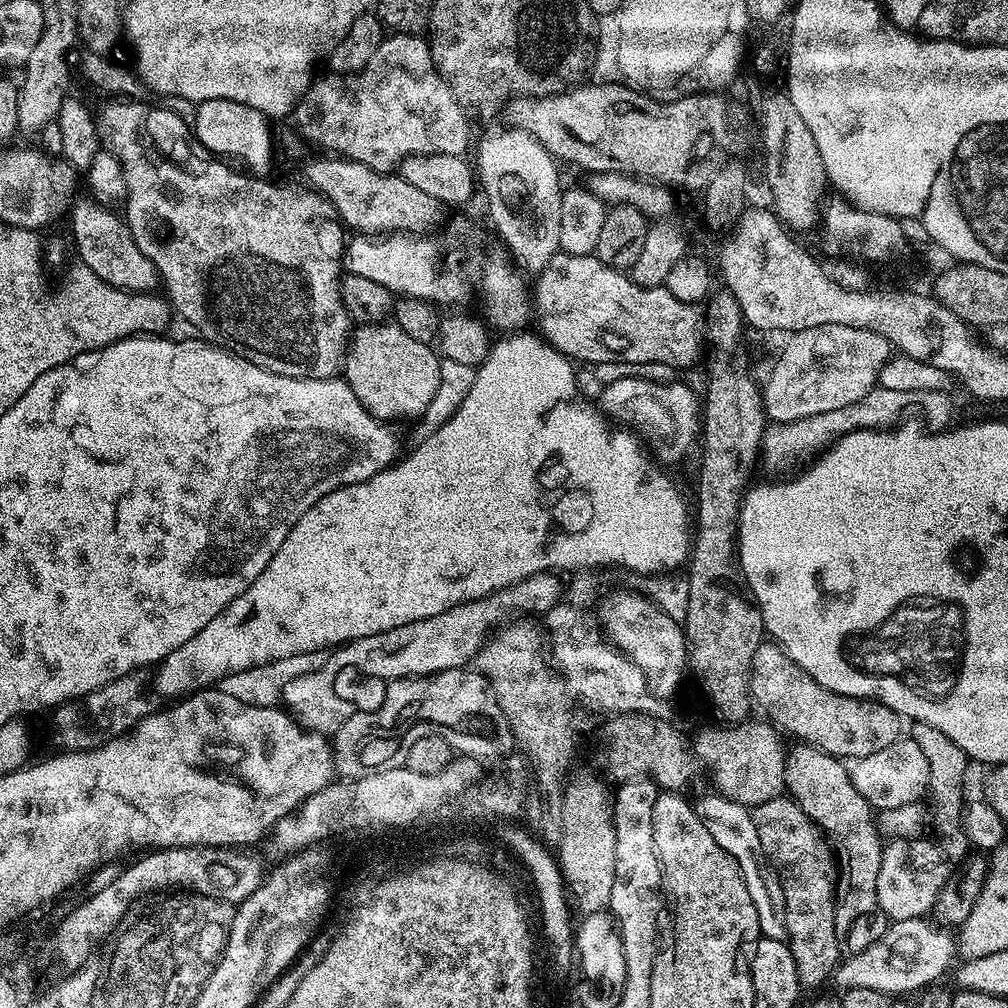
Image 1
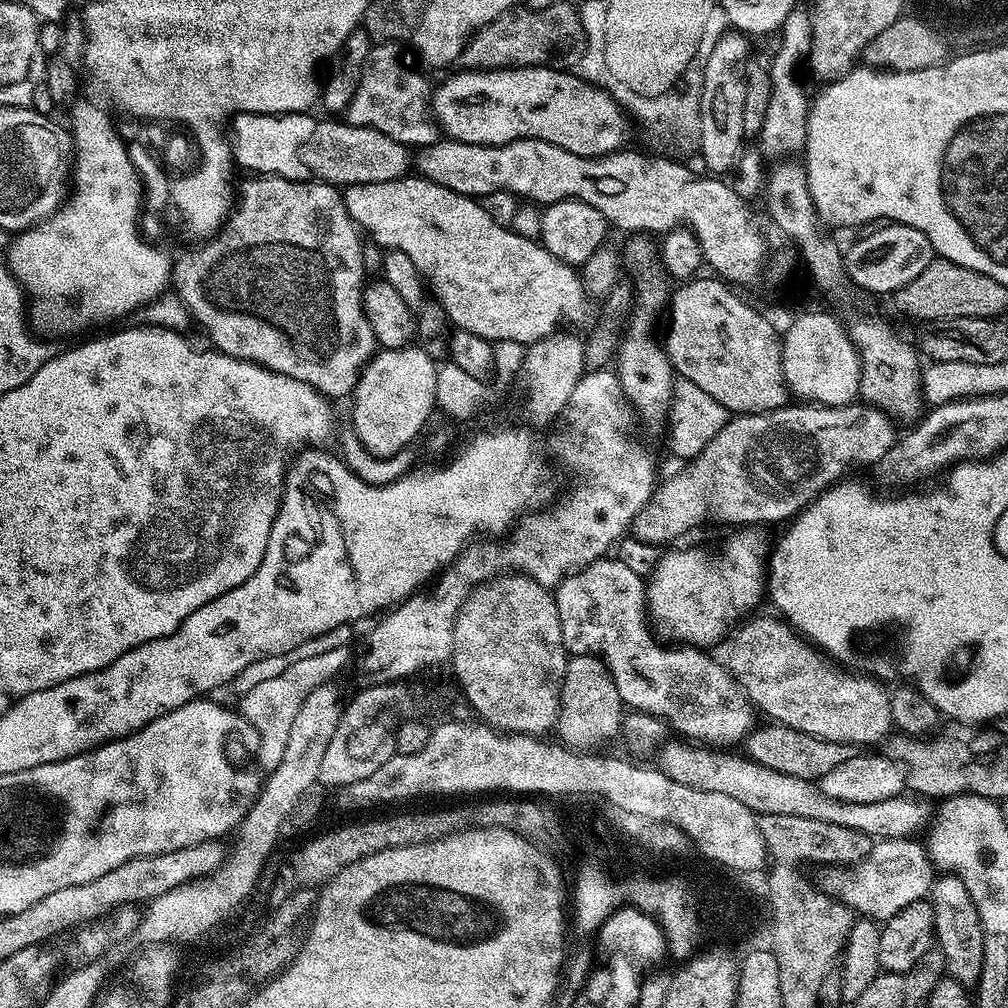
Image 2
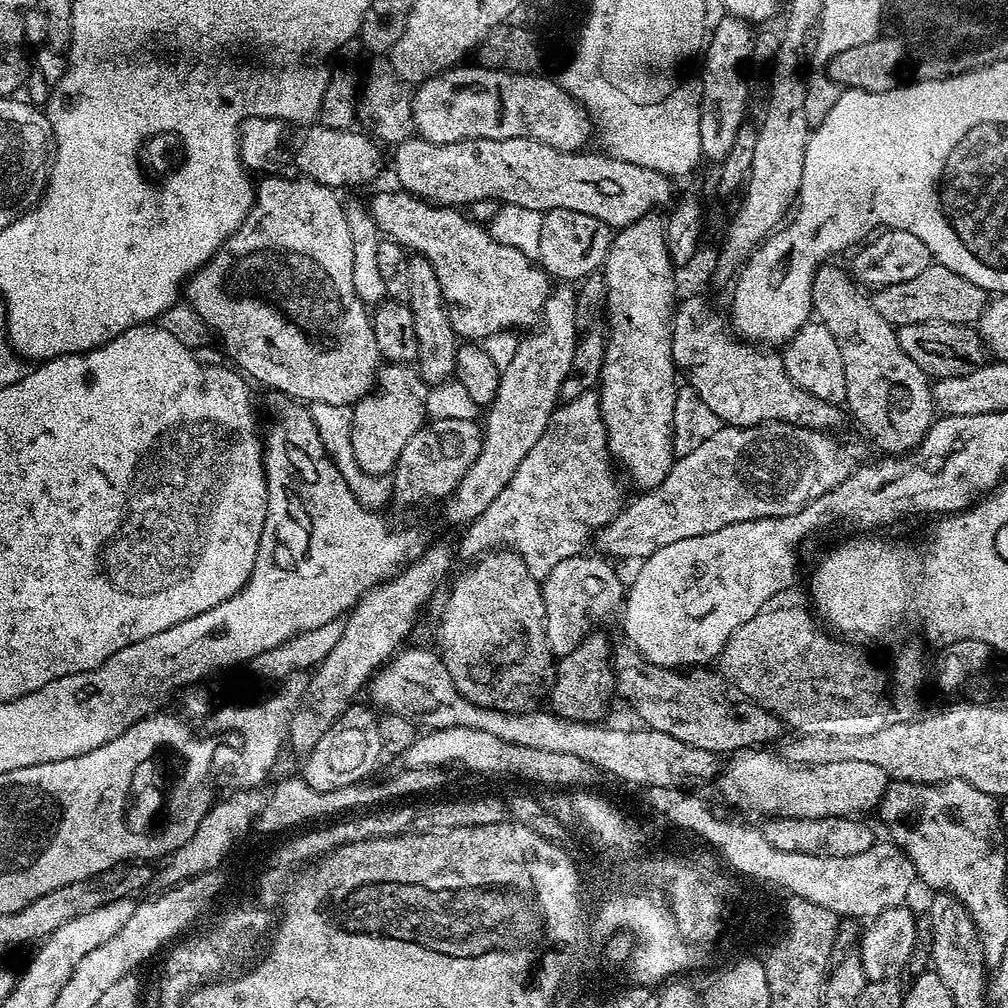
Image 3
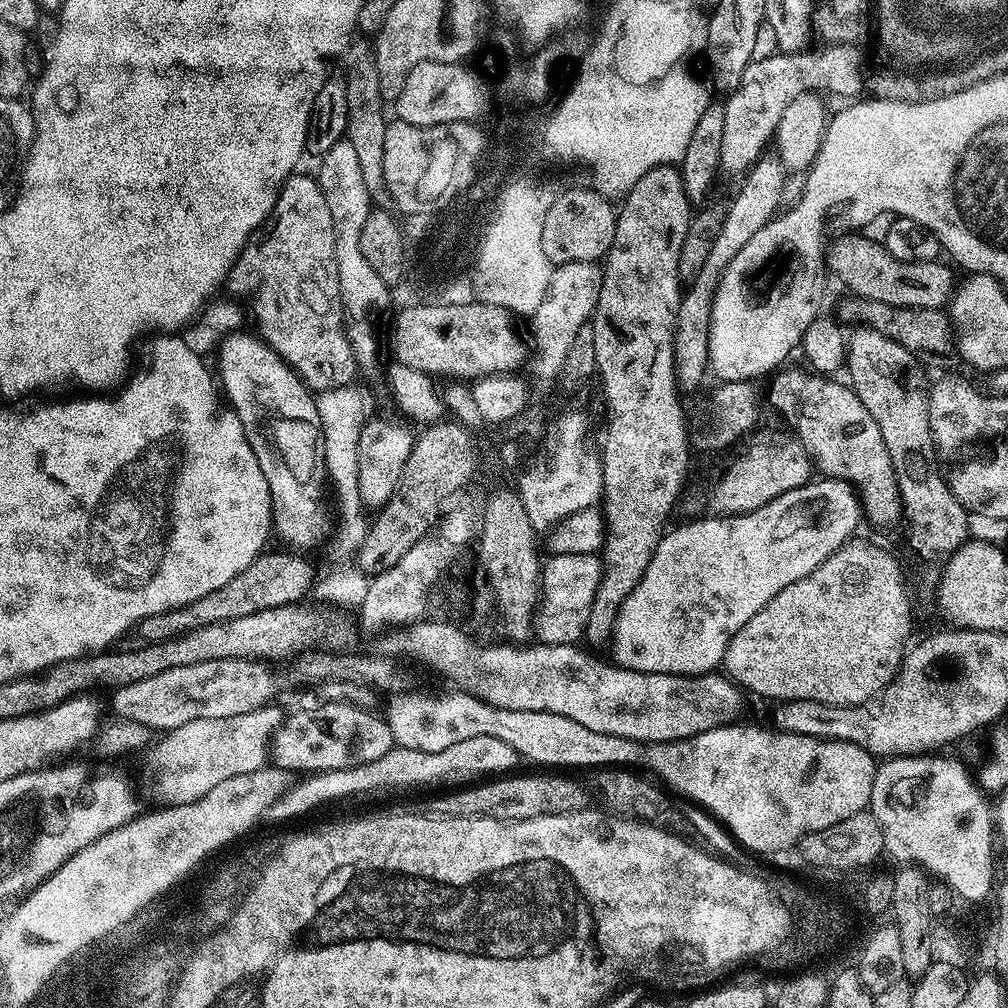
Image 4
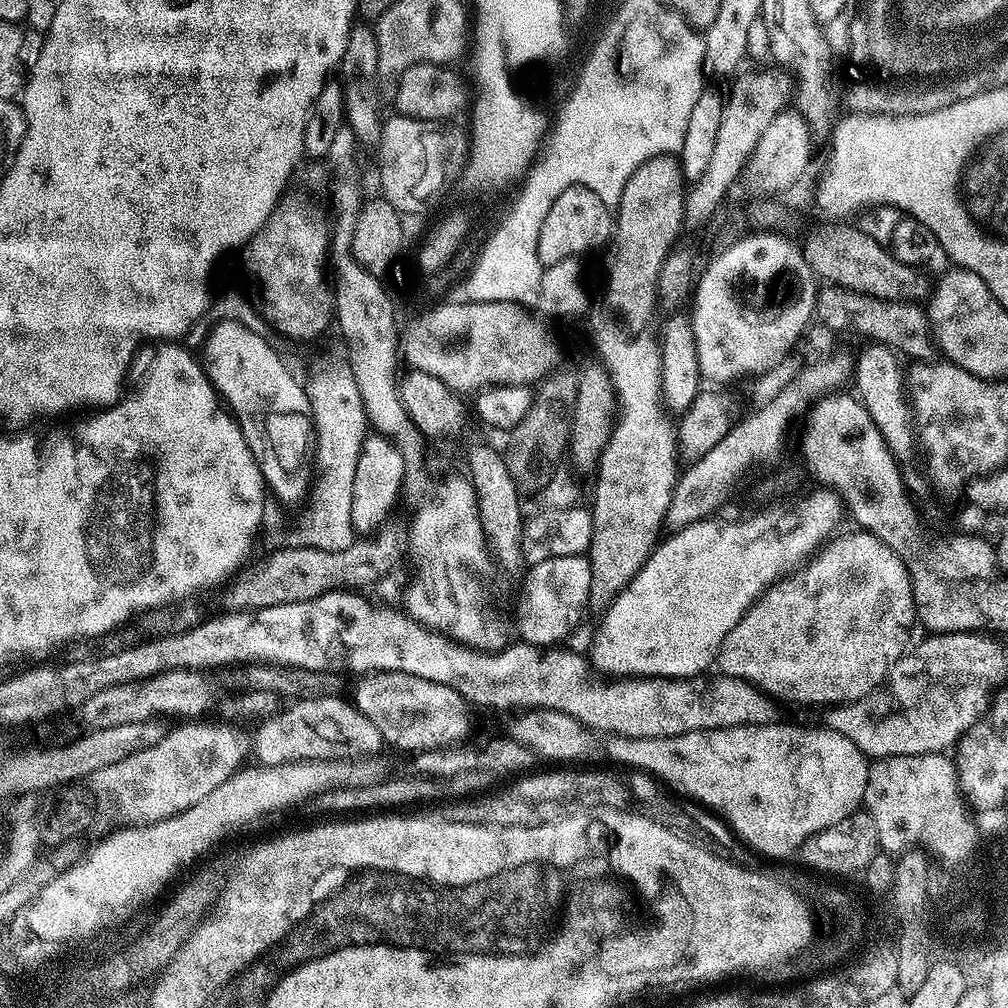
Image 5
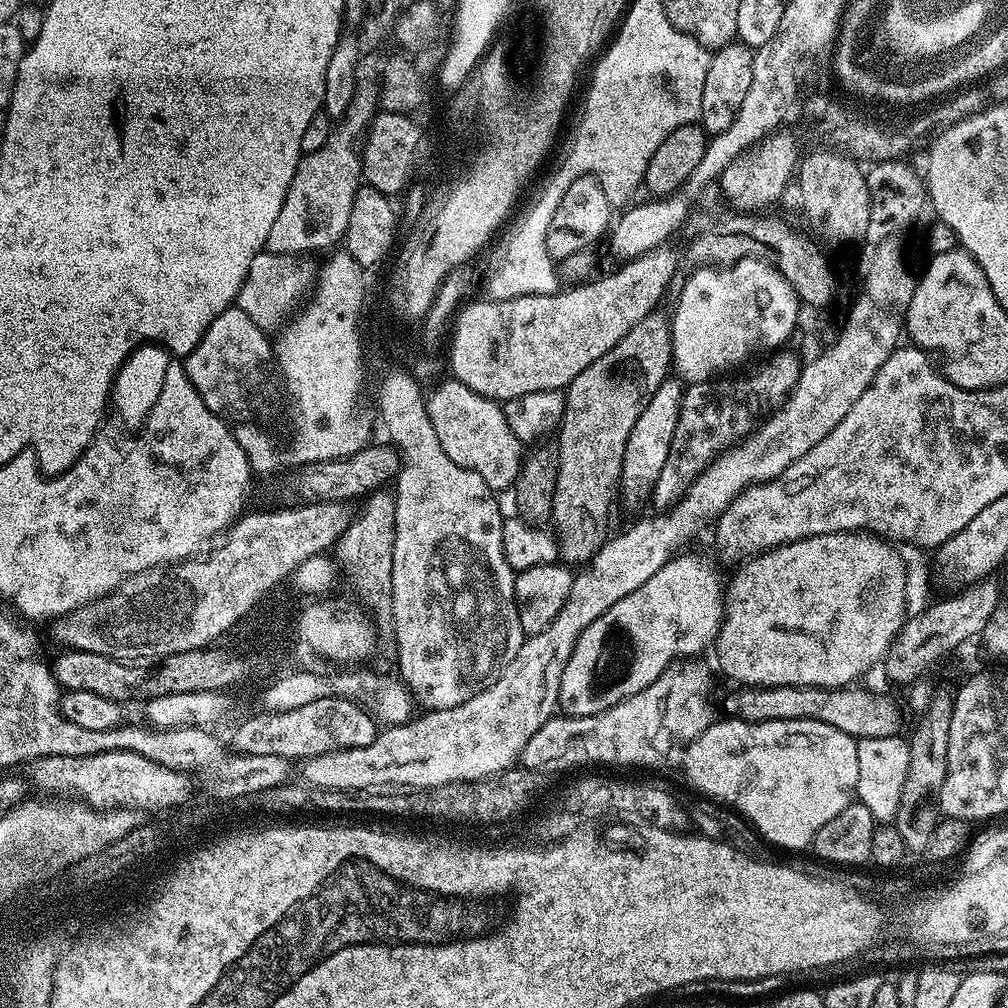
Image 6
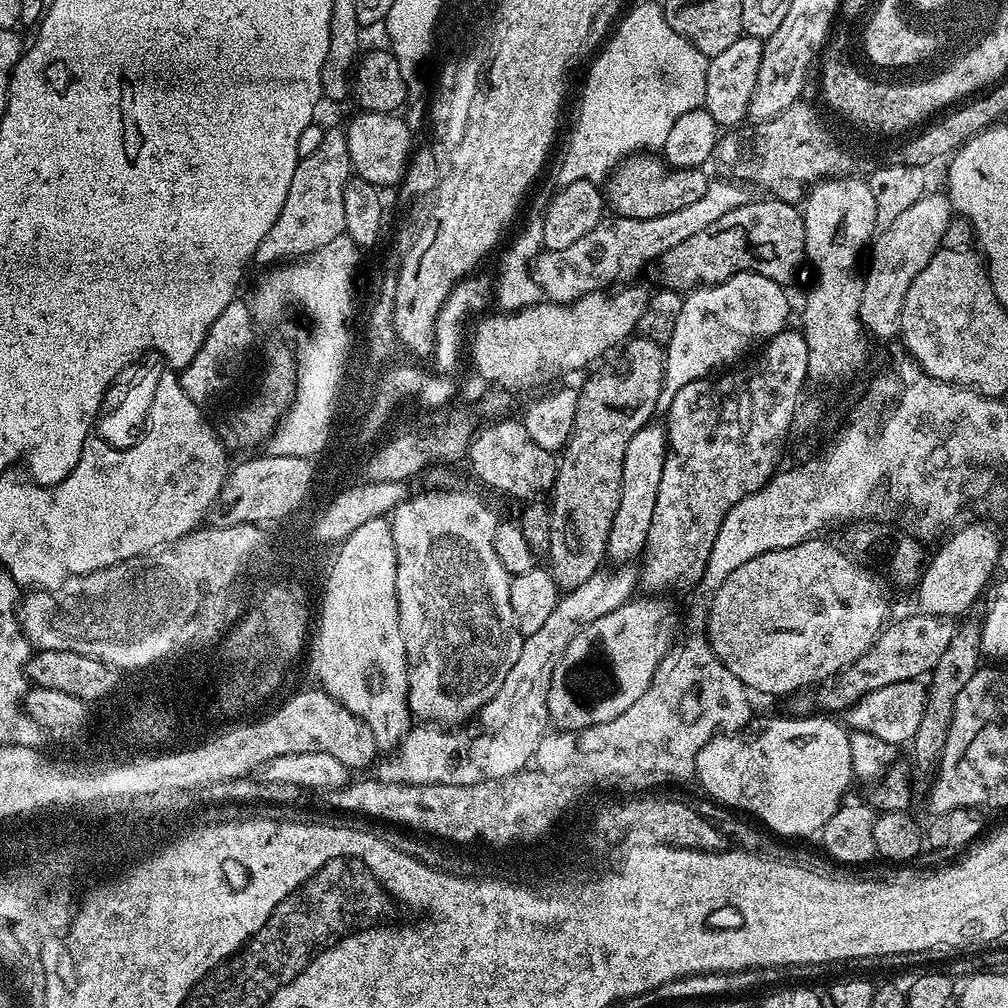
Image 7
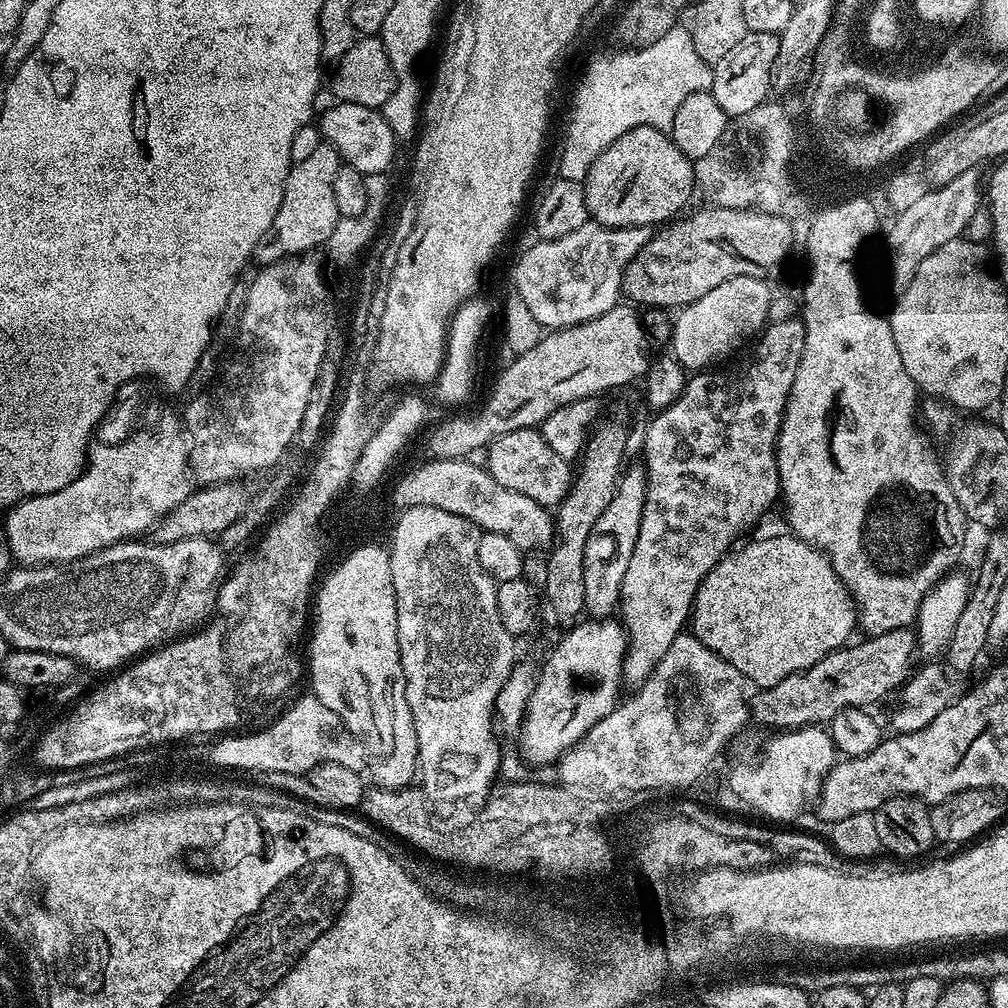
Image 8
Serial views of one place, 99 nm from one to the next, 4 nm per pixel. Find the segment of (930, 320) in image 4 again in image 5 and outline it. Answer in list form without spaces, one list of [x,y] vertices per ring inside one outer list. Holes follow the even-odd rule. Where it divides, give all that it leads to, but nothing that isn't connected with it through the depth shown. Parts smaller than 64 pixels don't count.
[[[828,284],[824,289],[819,289],[815,319],[830,326],[833,333],[840,334],[843,328],[849,328],[865,336],[865,341],[885,344],[905,357],[913,356],[911,359],[916,362],[930,360],[934,356],[934,341],[928,326],[927,311],[911,300],[883,300],[850,288],[840,288],[837,284]]]

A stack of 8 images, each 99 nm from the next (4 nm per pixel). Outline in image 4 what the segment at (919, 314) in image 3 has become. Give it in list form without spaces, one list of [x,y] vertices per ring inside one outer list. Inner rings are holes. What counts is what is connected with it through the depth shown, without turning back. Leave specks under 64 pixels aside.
[[[846,234],[840,239],[827,245],[826,268],[853,292],[853,297],[894,308],[940,310],[951,301],[958,287],[951,270],[936,260],[895,260],[883,243],[875,244],[864,234]]]

